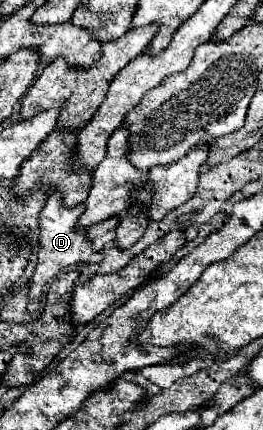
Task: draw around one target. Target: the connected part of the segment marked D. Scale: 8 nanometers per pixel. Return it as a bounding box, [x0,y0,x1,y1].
[29,191,103,311]

